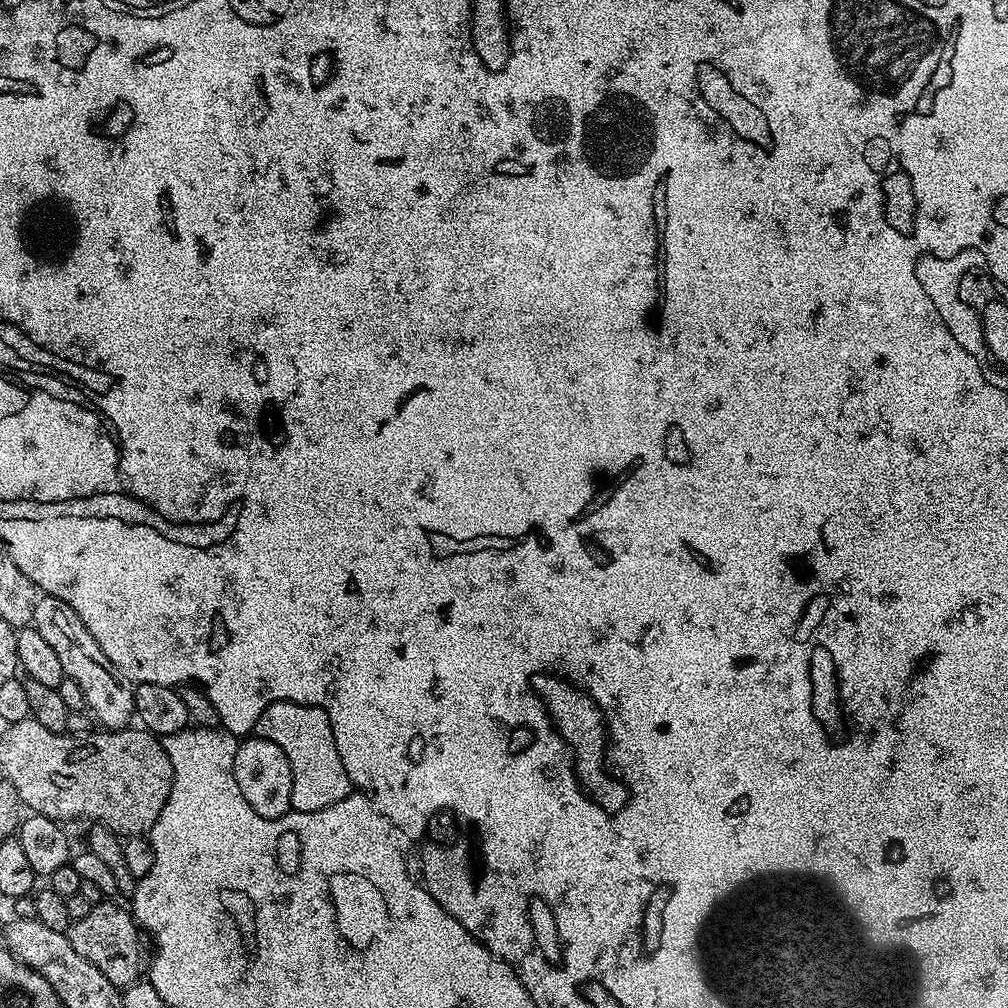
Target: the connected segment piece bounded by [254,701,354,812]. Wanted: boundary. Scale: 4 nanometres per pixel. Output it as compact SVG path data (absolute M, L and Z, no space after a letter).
M288 701L272 703L259 716L254 732L255 735L278 744L288 756L293 774L293 811L313 812L325 809L353 793L352 779L346 774L334 743L329 716L320 707Z

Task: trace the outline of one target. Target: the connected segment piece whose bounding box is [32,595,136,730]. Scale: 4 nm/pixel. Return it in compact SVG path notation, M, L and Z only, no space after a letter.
M41 595L34 606L32 624L46 638L50 650L58 654L62 662L62 670L67 679L78 682L82 689L84 707L94 717L95 723L104 730L127 728L133 723L136 715L134 706L134 684L127 676L102 654L102 646L94 642L94 634L82 626L82 618L62 602L62 598Z

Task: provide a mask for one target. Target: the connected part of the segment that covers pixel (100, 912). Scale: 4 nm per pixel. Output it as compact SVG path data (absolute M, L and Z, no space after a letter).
M101 902L86 914L86 918L73 920L68 925L67 937L70 946L78 950L90 966L98 966L106 978L115 988L121 990L129 988L130 985L137 983L142 976L142 964L140 968L140 936L136 917L132 915L127 907L119 908L116 902Z

